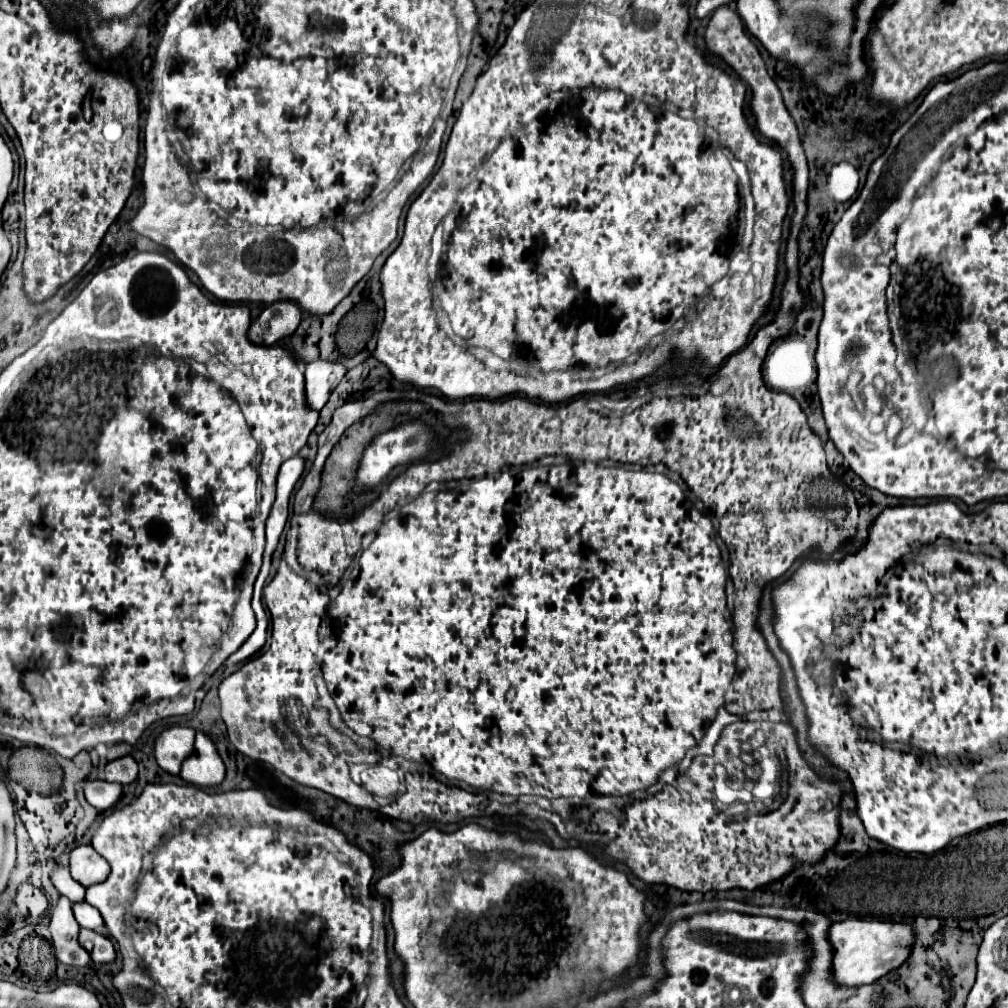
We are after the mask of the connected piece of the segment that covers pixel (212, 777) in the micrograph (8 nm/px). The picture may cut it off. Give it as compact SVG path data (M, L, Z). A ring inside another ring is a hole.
M198 731L194 751L182 763L180 777L186 783L198 785L198 787L212 787L224 781L224 771L226 769L214 741L204 731Z

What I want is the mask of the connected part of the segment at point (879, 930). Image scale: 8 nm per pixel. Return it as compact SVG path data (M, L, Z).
M846 919L834 923L830 929L830 939L836 949L834 955L834 981L842 987L858 987L874 983L876 979L896 971L908 961L916 943L916 929L910 923L892 921L866 921L866 919Z

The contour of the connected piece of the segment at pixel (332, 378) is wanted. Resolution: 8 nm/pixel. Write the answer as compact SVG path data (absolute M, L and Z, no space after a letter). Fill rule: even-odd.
M314 361L306 365L306 403L310 409L320 411L330 393L336 389L346 369L340 361Z

